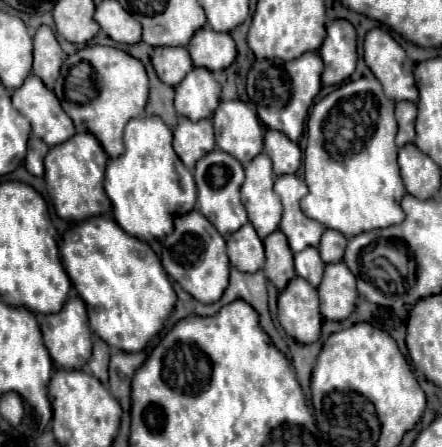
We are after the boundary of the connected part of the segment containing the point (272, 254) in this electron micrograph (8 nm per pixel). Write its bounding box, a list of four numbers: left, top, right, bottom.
[263,230,295,290]

